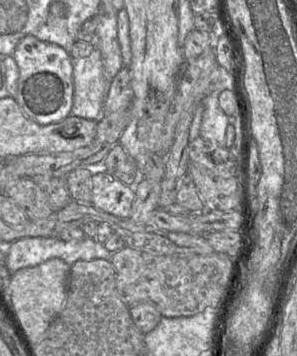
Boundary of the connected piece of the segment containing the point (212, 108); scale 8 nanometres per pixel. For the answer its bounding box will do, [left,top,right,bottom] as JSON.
[200,91,229,146]

